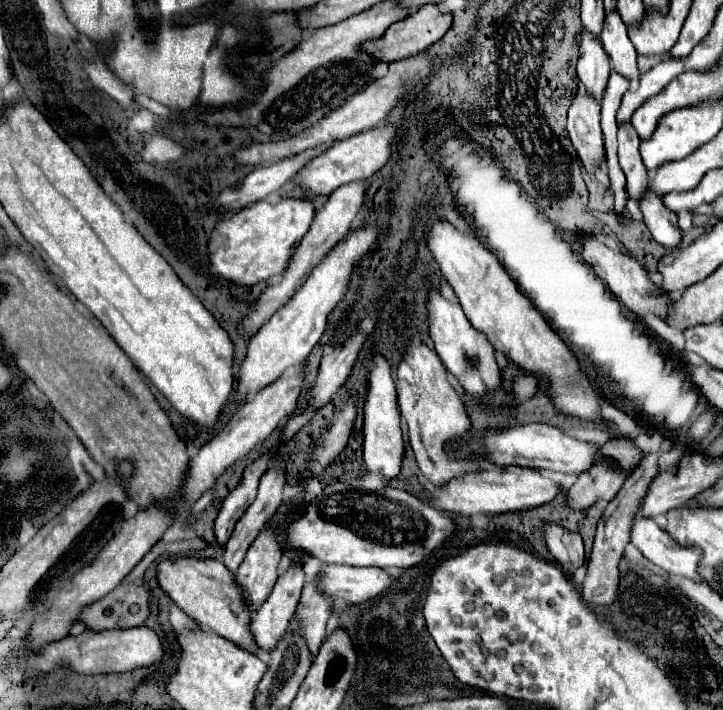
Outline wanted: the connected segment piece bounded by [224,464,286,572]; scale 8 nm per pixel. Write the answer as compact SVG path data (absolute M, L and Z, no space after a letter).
M276 464L262 476L256 500L248 506L248 510L236 522L236 528L230 536L230 540L226 542L224 564L232 572L238 570L238 566L244 560L244 554L246 554L248 546L252 544L252 540L256 538L256 534L264 528L268 518L272 518L276 514L276 510L280 508L284 484L286 484L284 468L280 464Z

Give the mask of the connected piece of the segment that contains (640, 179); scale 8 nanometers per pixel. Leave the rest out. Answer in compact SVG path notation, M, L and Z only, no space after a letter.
M624 124L624 128L618 128L618 160L620 168L626 176L626 194L628 200L640 202L648 190L648 170L644 168L644 162L640 158L640 138L636 136L636 130L630 124Z

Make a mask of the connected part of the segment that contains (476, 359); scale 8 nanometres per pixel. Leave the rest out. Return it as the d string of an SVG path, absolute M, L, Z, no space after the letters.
M434 292L428 296L428 310L430 310L430 338L434 342L434 350L442 358L448 372L454 374L462 390L474 398L484 398L488 392L498 390L502 386L502 378L500 378L500 368L496 364L494 348L484 338L484 334L472 328L462 308L450 304L446 298Z

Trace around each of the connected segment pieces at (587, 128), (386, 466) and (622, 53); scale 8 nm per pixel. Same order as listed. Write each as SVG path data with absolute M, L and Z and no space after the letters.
M578 90L568 110L568 136L586 172L594 176L594 168L606 160L604 134L600 128L600 104L584 94L584 90Z
M376 356L370 364L370 388L364 404L364 464L368 470L382 470L382 474L392 480L400 476L404 460L404 436L400 426L400 410L396 400L396 388L388 362Z
M618 12L606 14L606 24L604 24L604 32L600 40L612 62L612 70L620 72L630 82L638 82L640 70L636 64L636 50L628 38L628 28L620 20Z

